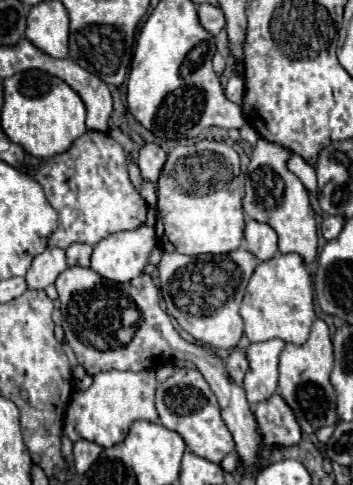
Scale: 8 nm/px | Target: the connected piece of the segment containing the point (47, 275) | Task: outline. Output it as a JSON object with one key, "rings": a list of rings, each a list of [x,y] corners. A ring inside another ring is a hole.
{"rings":[[[48,247],[40,255],[36,255],[36,259],[32,261],[32,265],[26,273],[28,289],[46,289],[66,269],[68,269],[68,265],[66,265],[64,251],[56,249],[56,247]]]}

